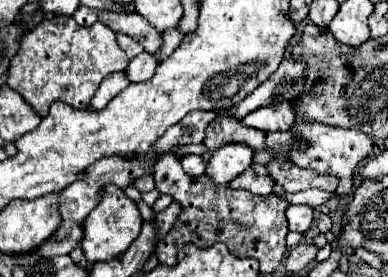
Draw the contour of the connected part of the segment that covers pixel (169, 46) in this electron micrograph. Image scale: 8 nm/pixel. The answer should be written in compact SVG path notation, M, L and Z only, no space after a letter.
M174 27L174 29L168 29L166 33L164 33L164 45L162 45L162 49L156 53L156 57L158 57L158 61L162 61L162 59L166 59L178 45L180 45L180 41L186 37L186 33L178 33L178 27Z

